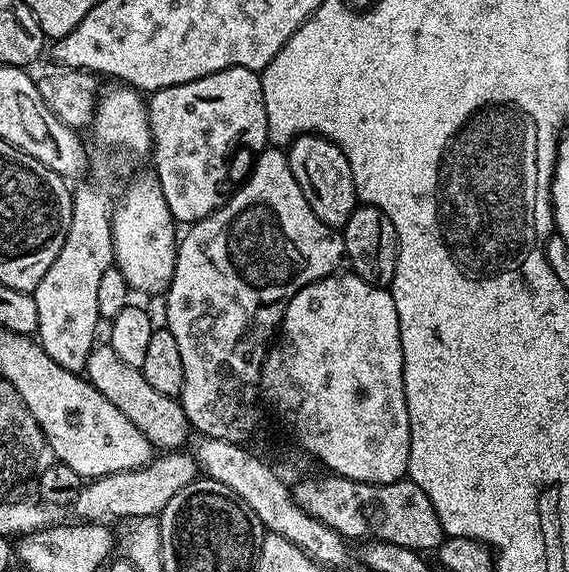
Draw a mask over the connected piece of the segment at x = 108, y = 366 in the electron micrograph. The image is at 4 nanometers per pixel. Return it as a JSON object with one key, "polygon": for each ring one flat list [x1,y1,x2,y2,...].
{"polygon":[[99,343,94,346,88,355,84,374,89,383,97,388,99,393,103,393,147,437,154,448,161,451,177,451,185,447,183,445,191,434,191,428,180,402,174,396,161,394,148,385,140,368,120,361,109,344]]}

